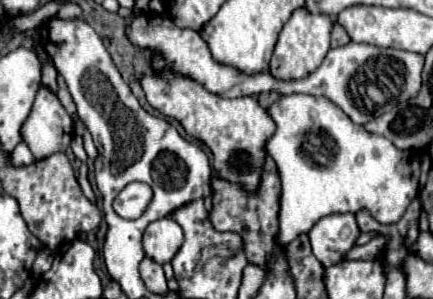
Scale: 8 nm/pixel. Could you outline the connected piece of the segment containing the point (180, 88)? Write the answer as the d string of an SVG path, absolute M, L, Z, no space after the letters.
M171 71L145 75L141 85L153 109L165 117L177 119L187 135L201 139L211 149L215 177L231 185L239 185L247 195L255 195L259 191L261 171L267 157L265 145L275 133L275 121L255 97L223 99L205 91L197 81Z

